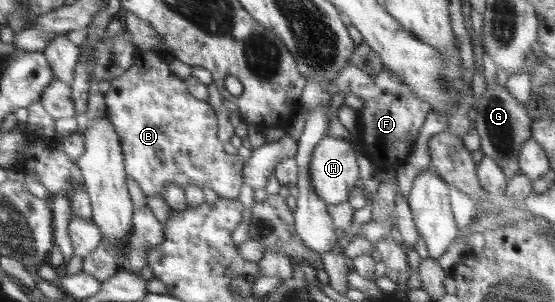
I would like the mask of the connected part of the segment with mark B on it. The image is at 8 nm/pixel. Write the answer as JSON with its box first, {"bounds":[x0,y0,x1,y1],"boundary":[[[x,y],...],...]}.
{"bounds":[103,50,243,198],"boundary":[[[139,50],[133,66],[111,82],[108,92],[103,94],[109,121],[120,137],[127,176],[138,182],[146,196],[162,197],[163,186],[169,182],[177,184],[184,191],[195,182],[201,188],[209,186],[218,196],[237,198],[243,184],[242,159],[218,140],[217,113],[208,102],[198,100],[188,92],[185,82],[170,71],[163,53]]]}

